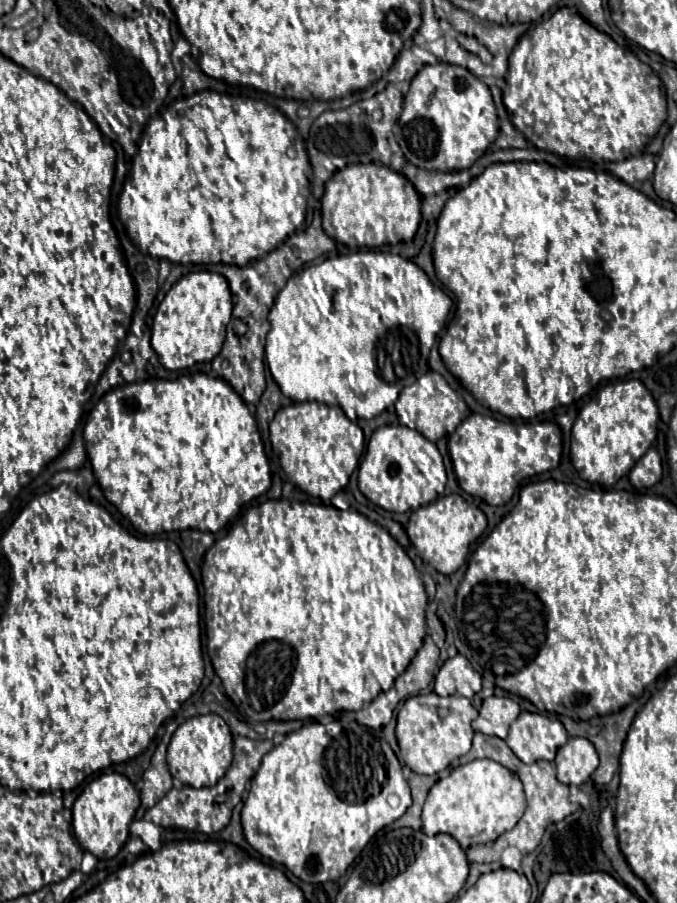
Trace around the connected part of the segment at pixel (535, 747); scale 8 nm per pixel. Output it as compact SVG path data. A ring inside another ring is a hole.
M520 713L520 717L510 725L506 737L512 753L524 761L534 763L540 759L554 761L556 751L568 741L568 733L558 719L550 719L538 713Z

